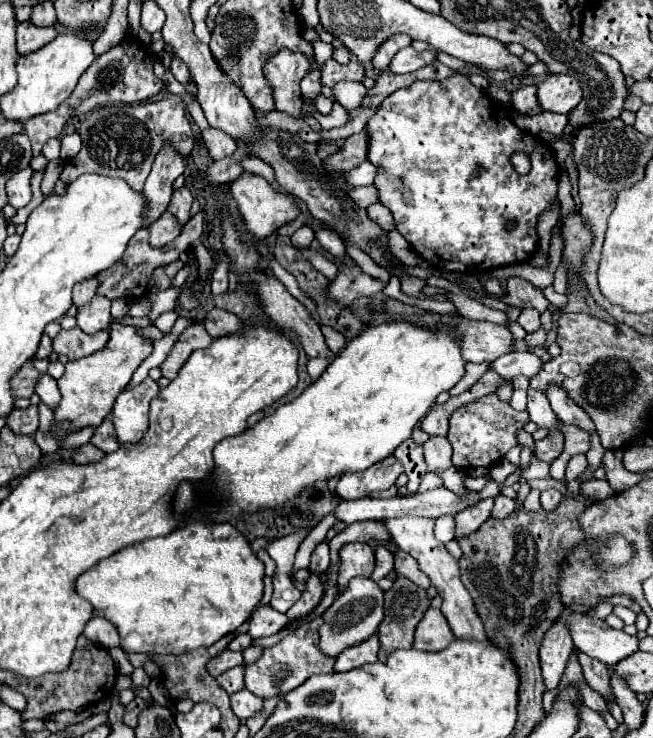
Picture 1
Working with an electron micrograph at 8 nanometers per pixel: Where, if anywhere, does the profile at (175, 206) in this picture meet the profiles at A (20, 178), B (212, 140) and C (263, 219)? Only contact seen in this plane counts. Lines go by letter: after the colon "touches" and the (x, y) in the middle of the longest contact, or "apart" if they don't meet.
A: apart
B: apart
C: apart

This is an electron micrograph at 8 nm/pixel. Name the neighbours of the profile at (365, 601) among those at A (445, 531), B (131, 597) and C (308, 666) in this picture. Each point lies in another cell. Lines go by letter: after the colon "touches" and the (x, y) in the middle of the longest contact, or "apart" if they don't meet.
A: apart
B: apart
C: touches (319, 640)

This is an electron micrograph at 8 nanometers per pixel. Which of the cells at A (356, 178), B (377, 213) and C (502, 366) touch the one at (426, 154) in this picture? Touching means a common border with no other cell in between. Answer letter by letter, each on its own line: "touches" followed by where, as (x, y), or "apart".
A: touches (377, 167)
B: touches (390, 212)
C: apart

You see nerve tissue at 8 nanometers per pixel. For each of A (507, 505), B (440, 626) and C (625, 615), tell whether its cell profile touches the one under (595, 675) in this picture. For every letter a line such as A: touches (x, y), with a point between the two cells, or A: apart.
A: apart
B: apart
C: apart

